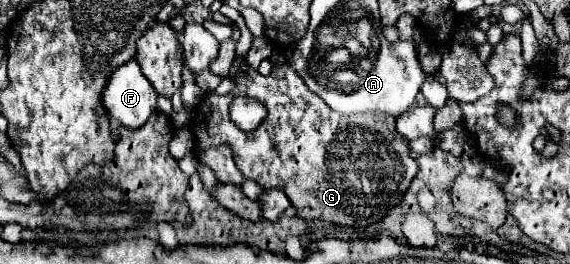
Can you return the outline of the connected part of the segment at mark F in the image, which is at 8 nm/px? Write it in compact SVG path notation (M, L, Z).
M132 59L110 75L102 103L112 119L124 127L138 129L156 111L156 97L156 89L144 77L138 61Z

